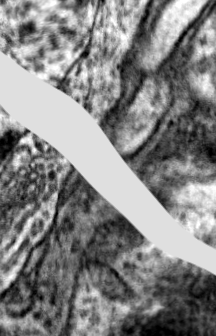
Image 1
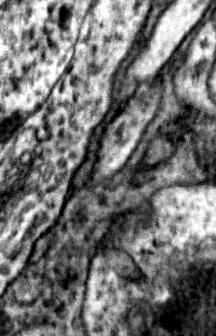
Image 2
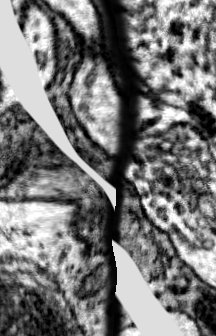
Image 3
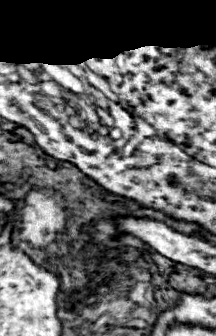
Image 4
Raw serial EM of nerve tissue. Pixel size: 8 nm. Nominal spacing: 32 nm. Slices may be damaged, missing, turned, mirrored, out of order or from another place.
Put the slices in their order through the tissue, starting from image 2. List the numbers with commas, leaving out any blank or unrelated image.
2, 1, 3, 4

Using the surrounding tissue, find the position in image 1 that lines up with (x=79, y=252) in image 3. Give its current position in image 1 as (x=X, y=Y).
(x=140, y=257)

